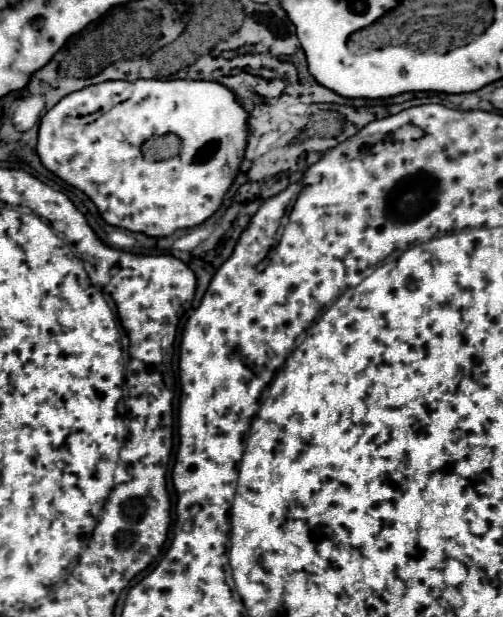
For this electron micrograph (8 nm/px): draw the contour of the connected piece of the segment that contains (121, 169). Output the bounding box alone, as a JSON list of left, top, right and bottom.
[37,80,247,236]

